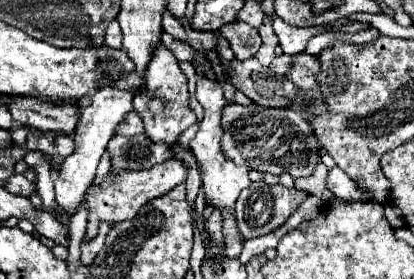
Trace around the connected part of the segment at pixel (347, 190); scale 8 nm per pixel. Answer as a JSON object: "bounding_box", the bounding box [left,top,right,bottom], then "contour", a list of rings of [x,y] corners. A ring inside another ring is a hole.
{"bounding_box":[328,166,370,202],"contour":[[[338,166],[330,170],[328,190],[336,198],[348,198],[348,200],[358,200],[358,202],[368,202],[370,200],[370,194],[360,190],[358,184],[344,170],[338,170]]]}

